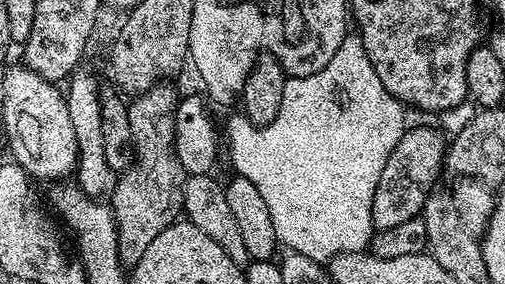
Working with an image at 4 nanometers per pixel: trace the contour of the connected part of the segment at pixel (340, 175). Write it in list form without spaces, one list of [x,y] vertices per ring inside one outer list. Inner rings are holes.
[[[349,37],[342,41],[338,53],[330,57],[330,65],[318,73],[310,73],[310,77],[288,77],[284,80],[282,89],[282,106],[278,108],[278,117],[274,117],[272,123],[263,126],[250,122],[242,113],[236,113],[228,119],[228,143],[226,139],[226,155],[232,158],[232,171],[235,174],[254,181],[258,193],[266,201],[266,209],[270,209],[270,221],[274,221],[274,233],[281,244],[288,246],[289,252],[297,255],[305,255],[317,261],[330,261],[335,255],[364,251],[371,244],[374,228],[372,226],[372,202],[374,201],[374,189],[378,185],[378,177],[382,177],[382,169],[386,169],[386,161],[398,145],[398,141],[405,133],[404,123],[405,104],[395,99],[382,85],[378,73],[374,73],[374,65],[358,37]]]

